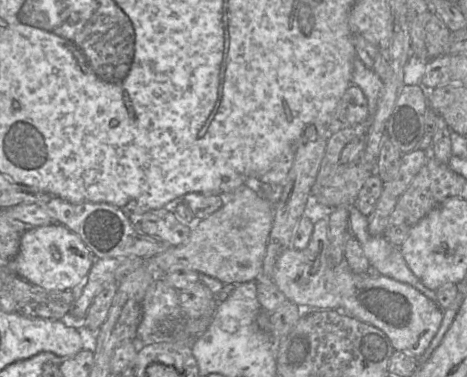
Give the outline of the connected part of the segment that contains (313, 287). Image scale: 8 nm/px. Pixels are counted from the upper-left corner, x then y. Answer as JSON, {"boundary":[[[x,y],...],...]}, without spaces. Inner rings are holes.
{"boundary":[[[328,219],[314,224],[307,248],[296,250],[289,247],[281,254],[273,281],[287,300],[294,304],[348,313],[382,330],[394,350],[417,358],[428,348],[443,319],[444,310],[409,284],[376,272],[354,273],[345,258],[338,266],[329,267]]]}

